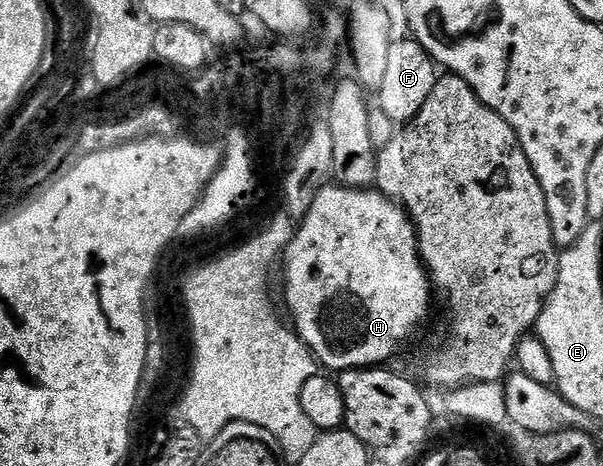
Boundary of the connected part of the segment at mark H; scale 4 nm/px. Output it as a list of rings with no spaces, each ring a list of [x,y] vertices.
[[[327,185],[322,188],[320,194],[315,197],[312,201],[312,209],[308,209],[308,213],[301,221],[297,224],[296,230],[294,232],[293,239],[290,240],[289,247],[286,248],[284,252],[284,263],[286,259],[286,303],[290,306],[290,315],[294,318],[294,323],[292,322],[293,330],[298,332],[298,336],[302,338],[302,342],[305,343],[306,348],[308,348],[315,357],[315,360],[319,364],[322,363],[327,372],[330,373],[341,373],[343,371],[351,371],[357,367],[377,367],[379,365],[386,365],[390,358],[409,341],[414,335],[414,330],[421,325],[426,319],[426,314],[430,311],[430,295],[432,299],[432,279],[428,274],[426,265],[422,261],[422,255],[418,252],[418,232],[414,230],[414,223],[411,221],[410,216],[406,213],[406,208],[402,206],[401,203],[393,200],[388,195],[383,195],[381,191],[377,189],[359,189],[356,187],[344,187],[341,185]]]

